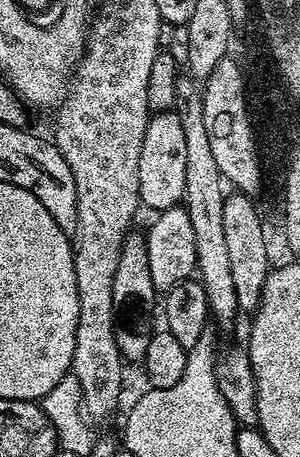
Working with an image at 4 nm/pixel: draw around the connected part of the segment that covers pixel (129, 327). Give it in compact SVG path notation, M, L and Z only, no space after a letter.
M127 234L122 252L120 253L120 265L116 269L114 288L112 289L112 309L114 310L114 336L118 352L127 364L141 364L148 353L148 341L152 334L153 311L159 302L159 292L152 285L152 273L148 270L148 249L146 248L145 234Z

